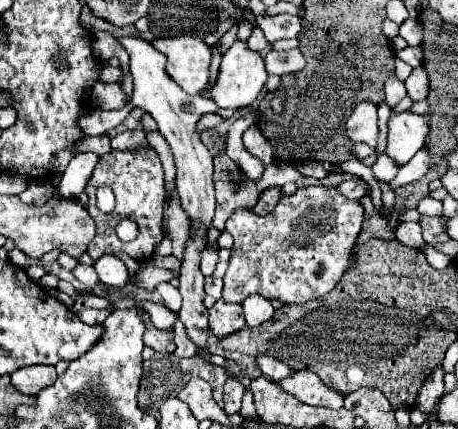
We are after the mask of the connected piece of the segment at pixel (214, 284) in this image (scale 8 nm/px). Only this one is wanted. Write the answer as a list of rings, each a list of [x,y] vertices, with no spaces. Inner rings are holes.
[[[207,276],[205,278],[205,292],[209,296],[213,296],[215,300],[221,298],[221,288],[223,288],[223,280],[221,278],[215,278],[215,276]]]

